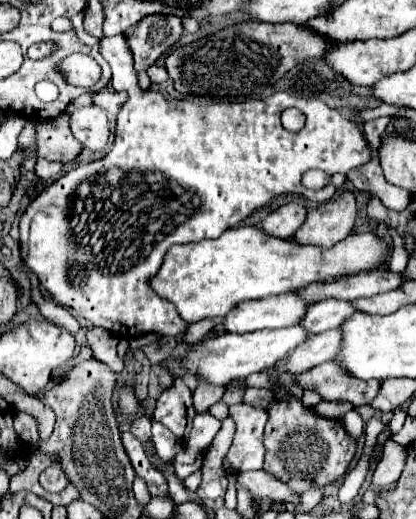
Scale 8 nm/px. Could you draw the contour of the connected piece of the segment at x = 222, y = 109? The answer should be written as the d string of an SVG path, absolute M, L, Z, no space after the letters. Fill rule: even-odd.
M125 36L103 37L100 45L101 54L111 67L113 88L128 94L128 101L122 105L116 121L117 141L103 159L71 169L31 199L19 219L21 257L29 269L37 273L41 287L55 303L63 303L71 313L83 315L115 337L135 339L143 333L177 337L187 331L189 323L183 323L175 305L167 303L167 299L159 299L149 285L151 275L159 271L163 255L171 245L215 239L225 229L237 227L255 209L267 205L277 195L295 193L305 195L313 203L329 201L335 195L335 187L325 185L319 191L305 189L301 185L303 173L309 169L321 169L327 175L349 171L367 163L371 159L371 149L367 147L361 127L347 115L327 107L319 99L293 97L287 91L241 103L197 105L195 101L173 99L168 104L160 92L150 88L143 93L140 89ZM287 107L297 107L307 117L299 133L287 131L281 125L281 111Z

